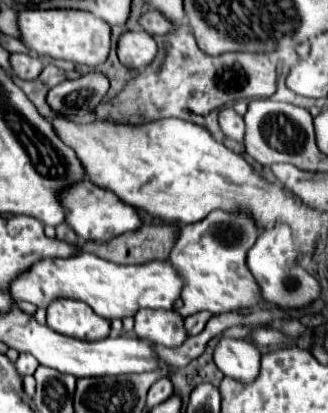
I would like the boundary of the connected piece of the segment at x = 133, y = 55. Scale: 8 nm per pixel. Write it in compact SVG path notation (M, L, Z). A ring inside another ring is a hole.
M123 32L117 40L117 56L123 66L127 68L143 68L147 66L157 54L157 44L151 34L139 32Z

